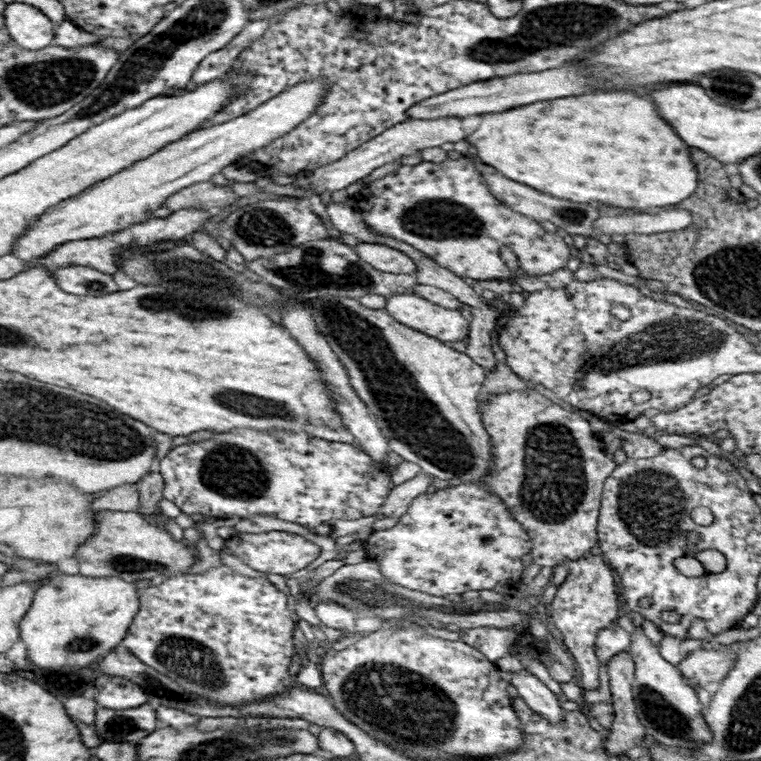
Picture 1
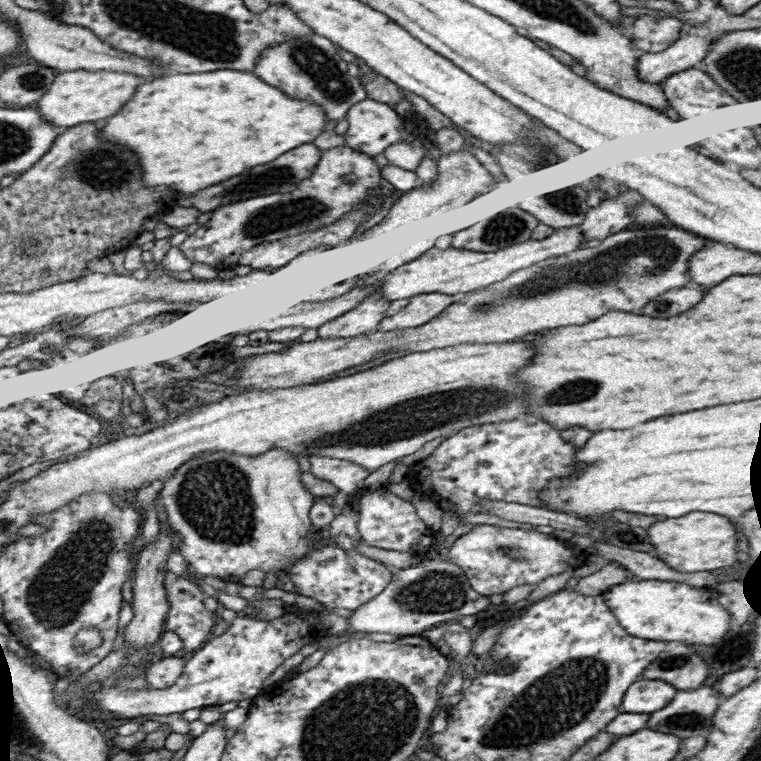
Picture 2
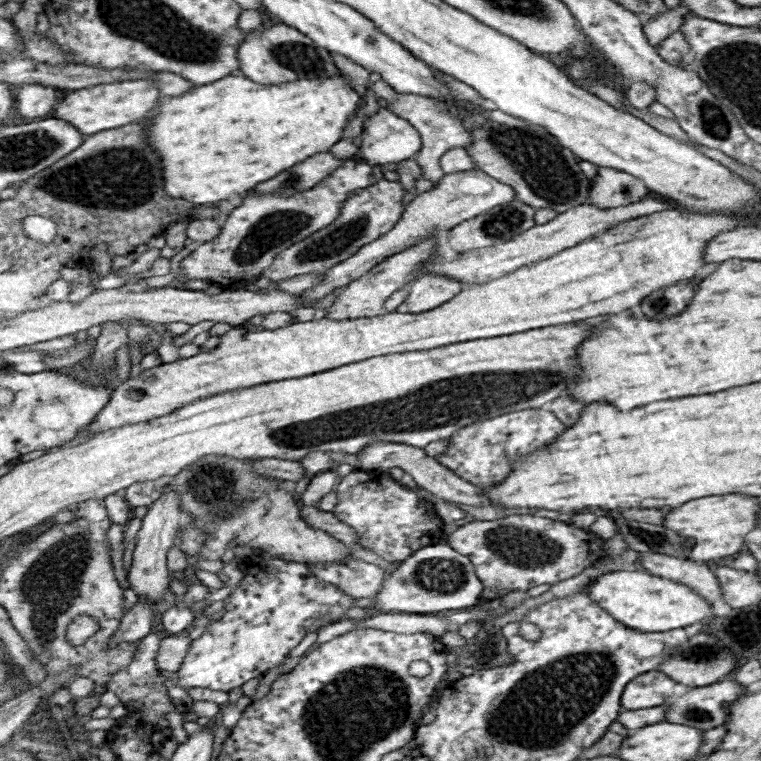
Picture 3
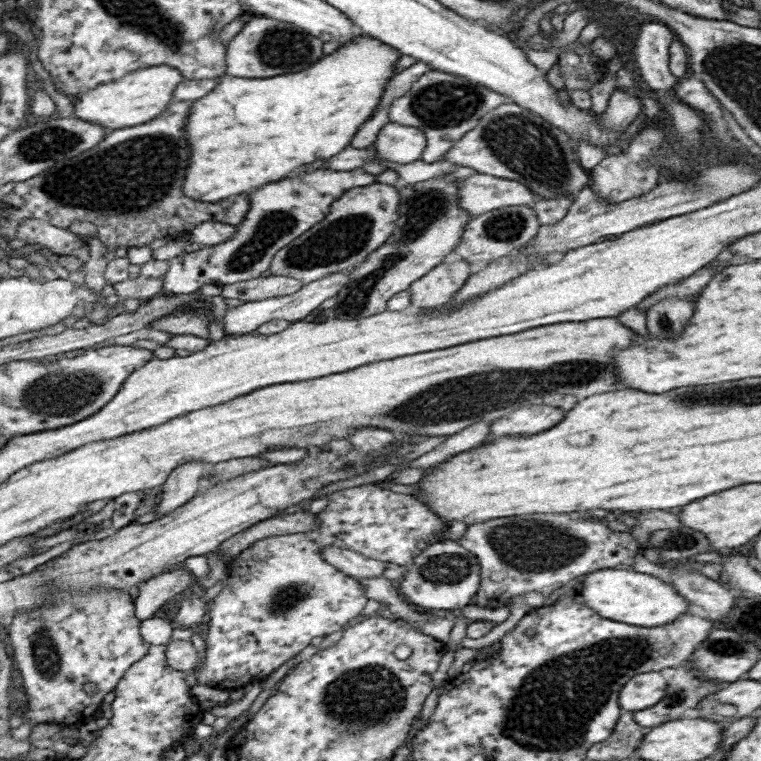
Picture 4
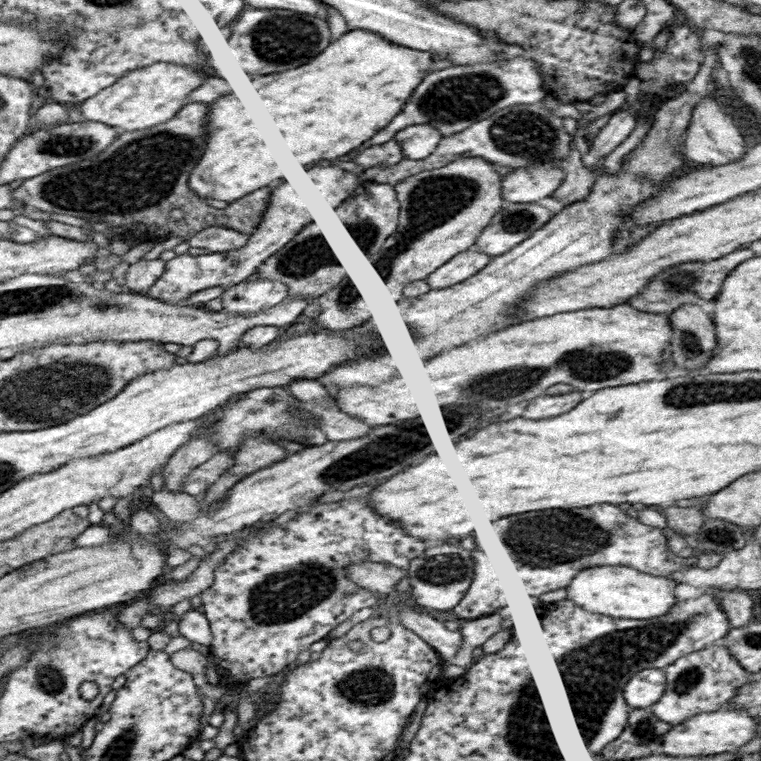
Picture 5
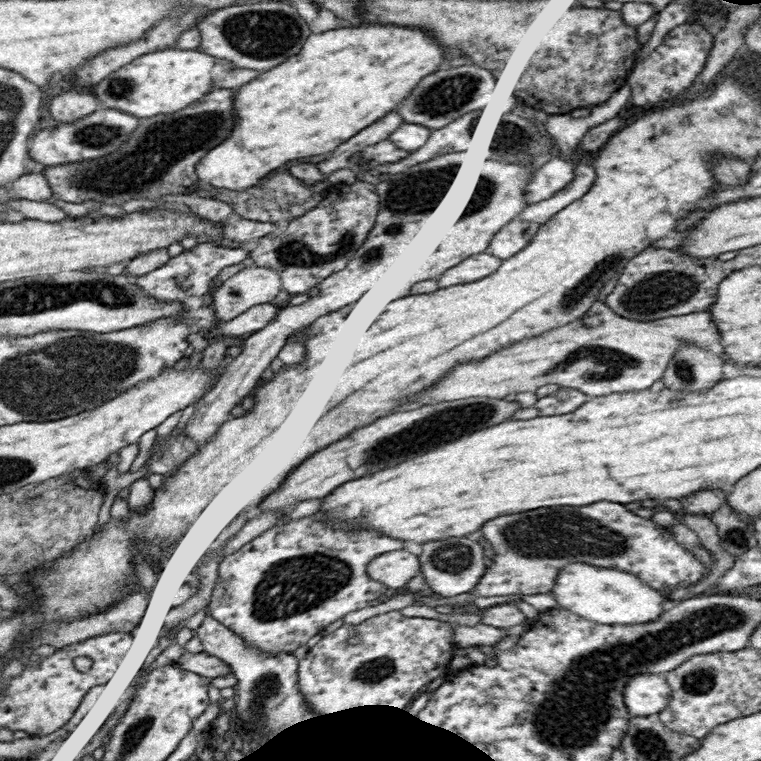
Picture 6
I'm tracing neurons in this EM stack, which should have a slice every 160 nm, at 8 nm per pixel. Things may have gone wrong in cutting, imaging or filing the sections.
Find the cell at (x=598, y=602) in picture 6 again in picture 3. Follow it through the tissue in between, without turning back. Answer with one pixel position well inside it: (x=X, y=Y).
(x=635, y=599)

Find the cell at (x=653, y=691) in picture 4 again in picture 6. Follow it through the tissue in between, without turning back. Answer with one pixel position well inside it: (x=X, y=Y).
(x=647, y=693)

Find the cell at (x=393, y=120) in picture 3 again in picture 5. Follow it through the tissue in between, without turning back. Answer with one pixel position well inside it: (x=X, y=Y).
(x=416, y=142)

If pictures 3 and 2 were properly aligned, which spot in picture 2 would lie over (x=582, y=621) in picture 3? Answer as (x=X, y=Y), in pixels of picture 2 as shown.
(x=585, y=628)

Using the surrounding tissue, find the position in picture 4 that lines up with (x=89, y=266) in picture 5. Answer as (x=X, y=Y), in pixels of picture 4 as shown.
(x=98, y=261)

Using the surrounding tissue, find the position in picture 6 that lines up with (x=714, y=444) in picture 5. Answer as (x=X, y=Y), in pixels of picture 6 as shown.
(x=711, y=448)

